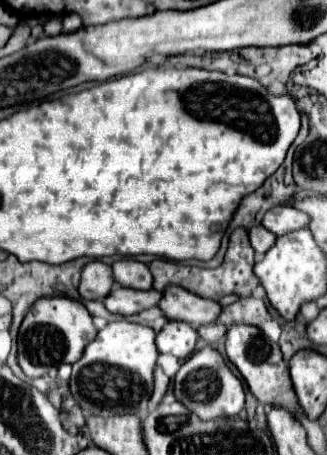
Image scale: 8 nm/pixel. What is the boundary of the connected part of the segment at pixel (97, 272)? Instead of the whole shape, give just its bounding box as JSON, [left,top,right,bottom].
[78,260,112,300]

